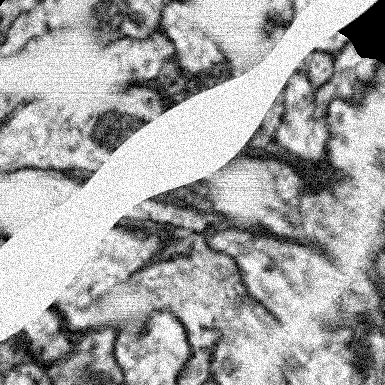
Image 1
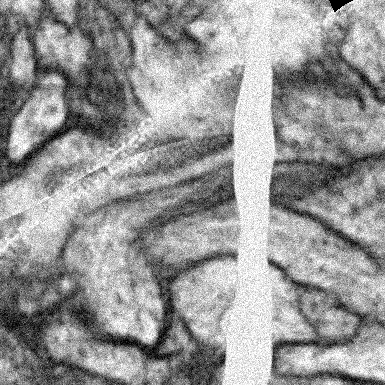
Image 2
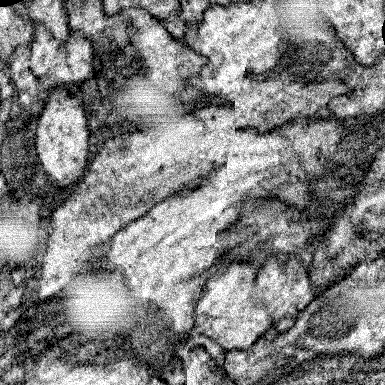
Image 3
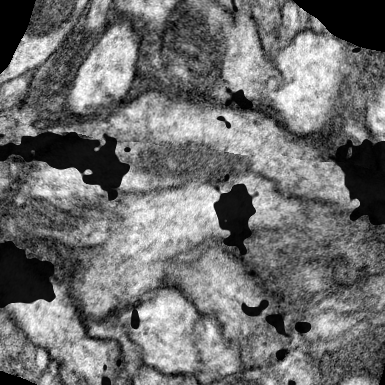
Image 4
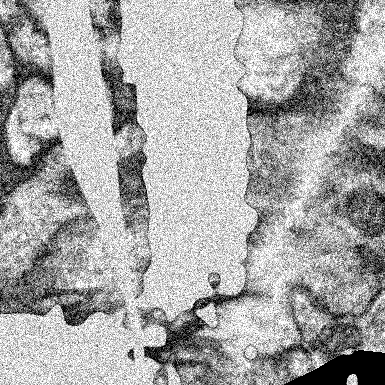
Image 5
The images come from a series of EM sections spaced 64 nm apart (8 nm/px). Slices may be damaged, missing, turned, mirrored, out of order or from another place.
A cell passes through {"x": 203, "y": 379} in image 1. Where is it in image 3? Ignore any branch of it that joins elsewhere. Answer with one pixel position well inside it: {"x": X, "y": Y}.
{"x": 285, "y": 285}

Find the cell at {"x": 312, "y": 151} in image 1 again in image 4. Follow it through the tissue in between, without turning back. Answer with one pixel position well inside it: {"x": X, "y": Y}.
{"x": 247, "y": 71}

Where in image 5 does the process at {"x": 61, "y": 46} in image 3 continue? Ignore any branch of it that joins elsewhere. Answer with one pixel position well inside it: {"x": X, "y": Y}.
{"x": 111, "y": 48}

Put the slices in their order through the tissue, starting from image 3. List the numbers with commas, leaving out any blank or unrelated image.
3, 4, 5, 2, 1

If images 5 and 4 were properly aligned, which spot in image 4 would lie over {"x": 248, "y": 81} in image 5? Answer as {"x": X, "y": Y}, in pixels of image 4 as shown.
{"x": 291, "y": 101}

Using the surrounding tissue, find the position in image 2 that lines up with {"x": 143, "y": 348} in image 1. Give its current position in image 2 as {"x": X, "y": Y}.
{"x": 216, "y": 307}

